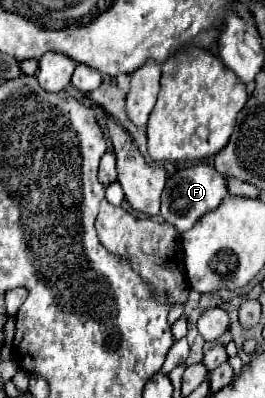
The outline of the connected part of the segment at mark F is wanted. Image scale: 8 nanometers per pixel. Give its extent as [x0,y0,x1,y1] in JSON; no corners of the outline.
[160,163,228,233]

